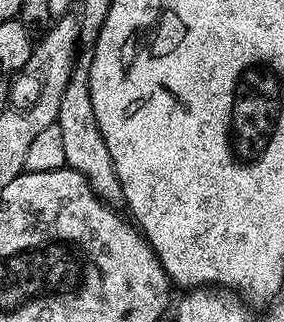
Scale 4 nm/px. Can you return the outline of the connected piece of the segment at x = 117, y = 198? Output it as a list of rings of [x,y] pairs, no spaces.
[[[76,61],[71,69],[69,84],[65,84],[65,93],[61,96],[58,124],[65,147],[66,169],[81,172],[102,202],[119,208],[124,205],[121,180],[117,180],[117,168],[113,168],[113,156],[109,156],[109,148],[105,148],[105,136],[101,136],[97,116],[93,116],[93,96],[89,96],[90,71],[91,67],[86,61]]]

